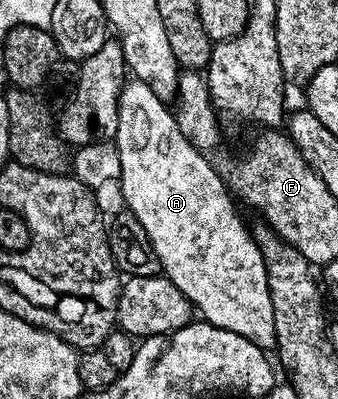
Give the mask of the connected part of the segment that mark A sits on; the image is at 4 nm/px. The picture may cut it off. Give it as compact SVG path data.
M137 80L125 81L120 89L118 128L114 139L121 157L122 196L127 213L133 214L142 224L150 244L160 261L163 277L169 278L202 313L203 321L220 329L228 329L263 348L276 341L274 304L268 287L266 264L256 243L253 231L244 227L236 211L233 195L225 179L200 155L201 151L182 136L176 115L169 103L151 91L148 84Z

